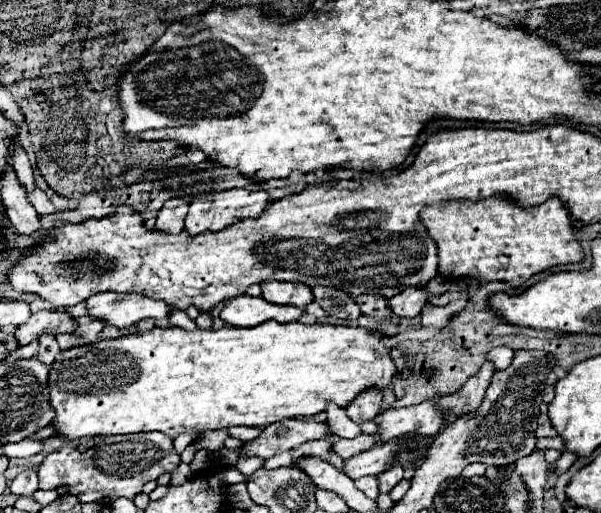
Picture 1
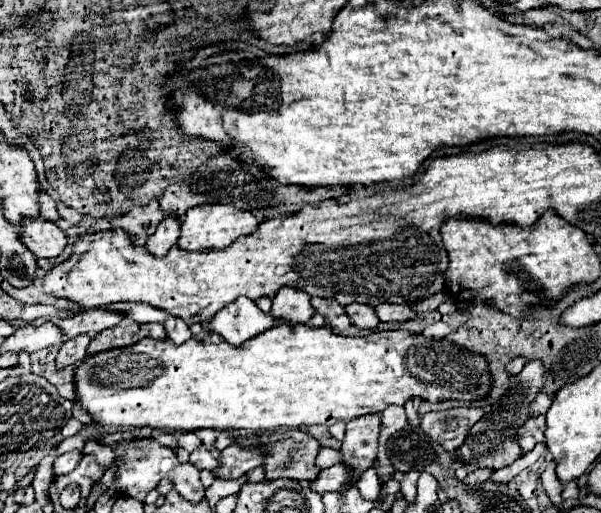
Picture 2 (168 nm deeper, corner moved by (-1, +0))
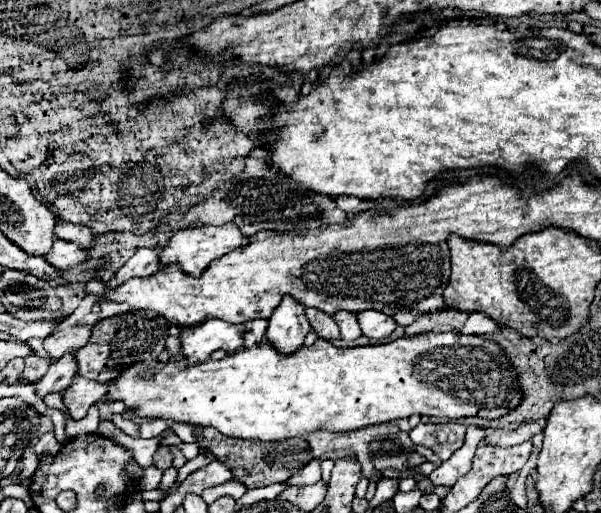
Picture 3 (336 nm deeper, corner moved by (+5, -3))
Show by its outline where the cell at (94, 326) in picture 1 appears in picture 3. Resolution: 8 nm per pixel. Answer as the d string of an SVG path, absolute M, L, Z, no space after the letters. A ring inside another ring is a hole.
M67 352L65 356L61 356L59 360L55 360L47 374L37 382L35 392L39 398L43 398L49 392L61 392L67 388L67 384L71 382L71 378L77 374L77 360L73 356L73 352Z

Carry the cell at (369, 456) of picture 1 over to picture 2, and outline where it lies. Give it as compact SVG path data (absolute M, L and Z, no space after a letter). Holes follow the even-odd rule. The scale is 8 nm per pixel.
M337 463L337 465L321 471L321 473L317 475L317 481L311 481L309 487L315 489L315 493L319 493L319 495L329 493L329 491L339 491L339 489L347 483L347 479L351 477L351 473L353 473L353 471L351 471L349 467Z

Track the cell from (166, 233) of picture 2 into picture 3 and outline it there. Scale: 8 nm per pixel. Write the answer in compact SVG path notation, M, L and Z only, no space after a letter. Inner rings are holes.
M139 248L119 270L117 274L109 280L109 286L119 286L129 278L135 276L151 276L157 270L161 270L159 262L159 248Z

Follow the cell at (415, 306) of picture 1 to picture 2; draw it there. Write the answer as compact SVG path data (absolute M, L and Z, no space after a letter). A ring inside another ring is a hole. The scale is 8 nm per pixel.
M383 303L383 305L377 305L375 311L377 311L377 319L381 323L385 323L385 321L403 323L403 321L409 321L409 319L415 317L415 313L411 311L409 305L389 305L389 303Z

